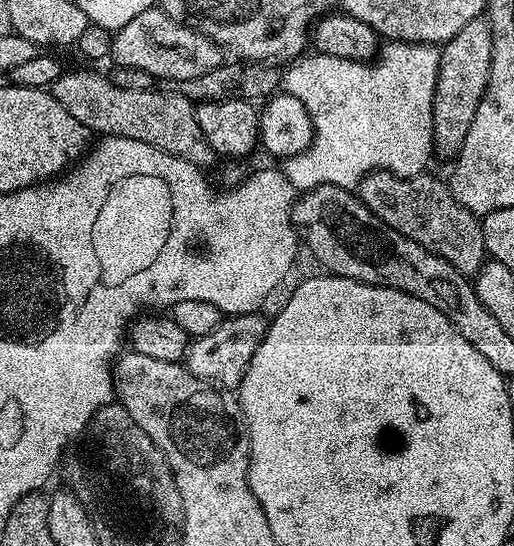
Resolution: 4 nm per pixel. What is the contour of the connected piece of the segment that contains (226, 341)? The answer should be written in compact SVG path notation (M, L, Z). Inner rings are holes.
M263 314L233 315L221 318L220 324L213 331L202 337L192 339L188 344L186 366L190 374L204 383L210 383L221 389L239 388L242 377L250 365L250 357L258 349L264 336L266 319Z

